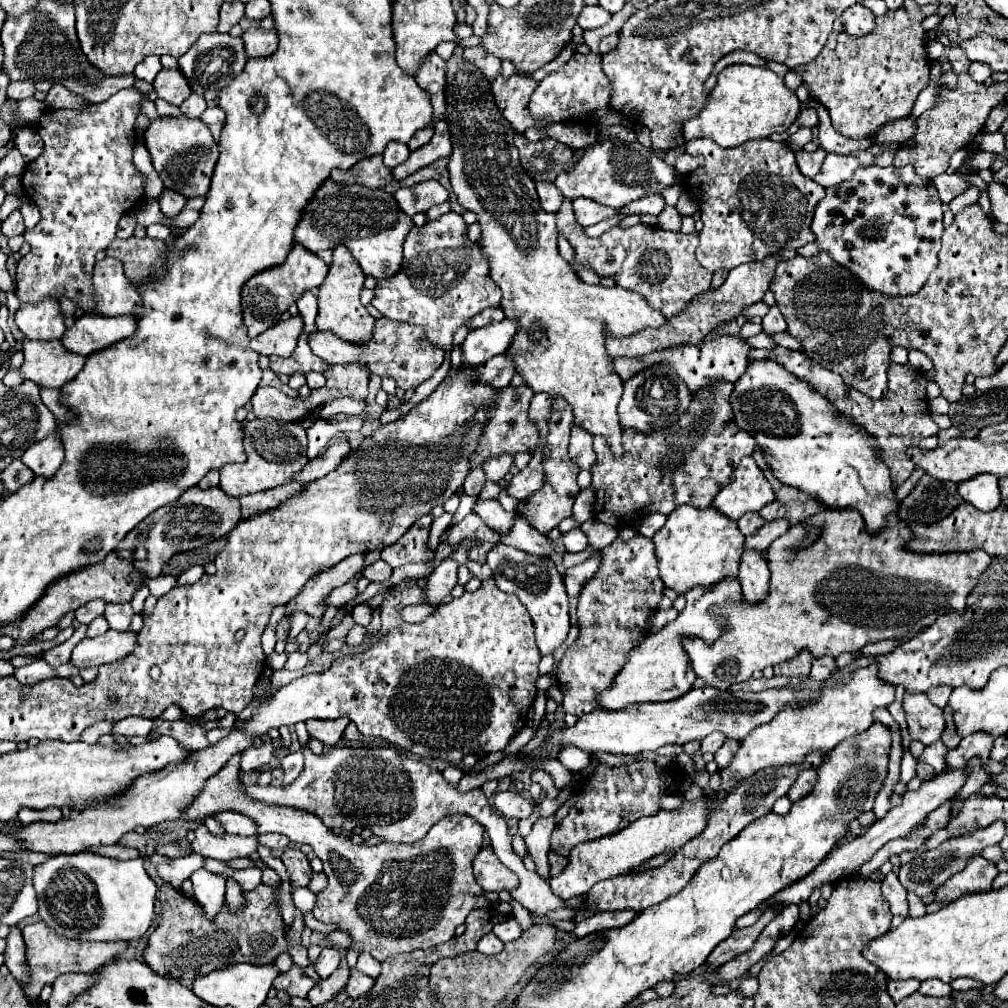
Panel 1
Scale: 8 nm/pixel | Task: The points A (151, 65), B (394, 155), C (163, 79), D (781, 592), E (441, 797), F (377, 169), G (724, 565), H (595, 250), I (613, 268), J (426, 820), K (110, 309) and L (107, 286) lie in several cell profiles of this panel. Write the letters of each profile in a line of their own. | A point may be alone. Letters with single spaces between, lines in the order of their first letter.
A
B
C
D
E J
F
G
H I
K L

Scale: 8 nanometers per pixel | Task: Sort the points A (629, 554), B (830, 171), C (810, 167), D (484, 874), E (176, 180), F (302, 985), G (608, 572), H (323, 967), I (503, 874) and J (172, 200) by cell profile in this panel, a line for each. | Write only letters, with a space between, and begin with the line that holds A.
A G
B
C
D I
E
F
H
J

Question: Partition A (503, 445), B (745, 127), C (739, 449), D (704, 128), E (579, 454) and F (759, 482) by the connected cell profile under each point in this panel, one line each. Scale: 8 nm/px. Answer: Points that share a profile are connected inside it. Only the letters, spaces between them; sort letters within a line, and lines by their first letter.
A
B D
C
E
F

